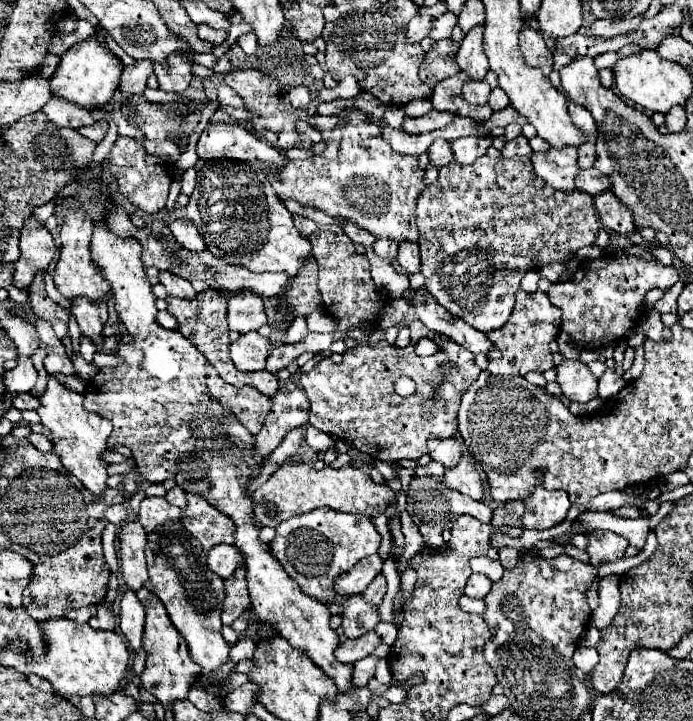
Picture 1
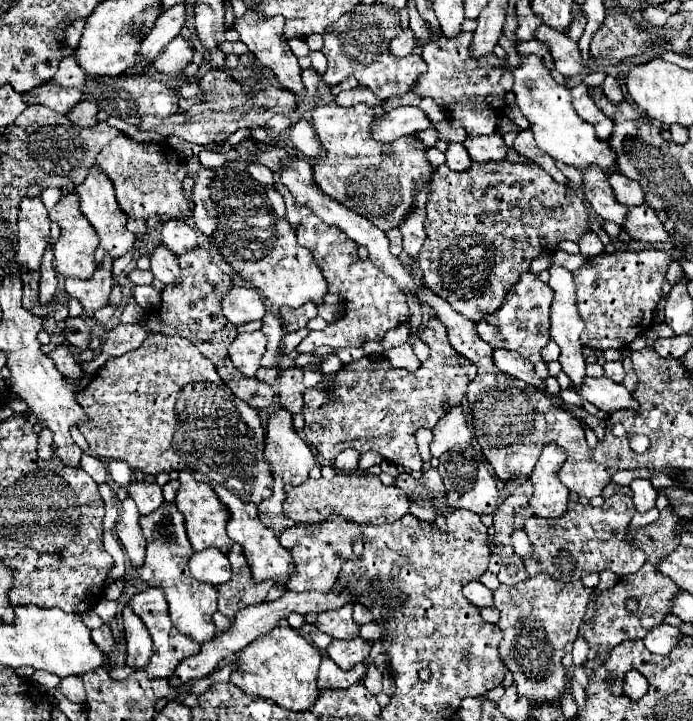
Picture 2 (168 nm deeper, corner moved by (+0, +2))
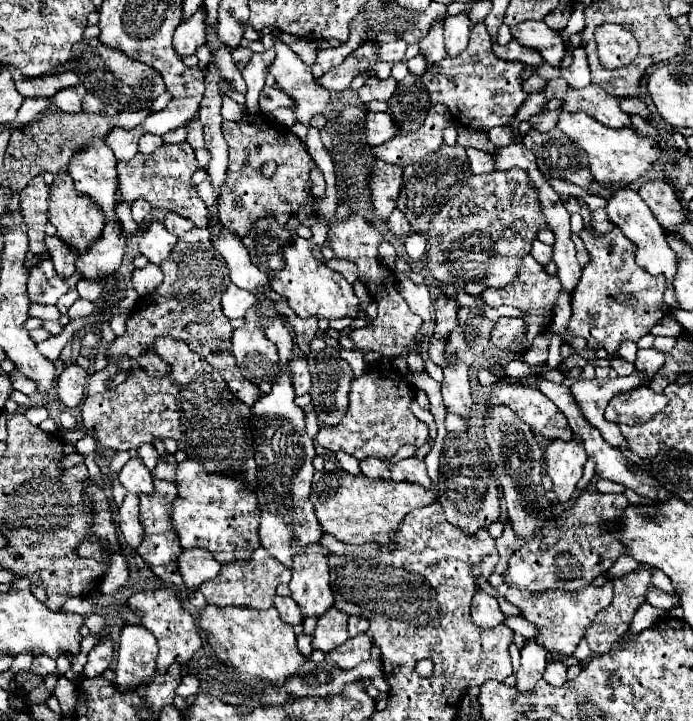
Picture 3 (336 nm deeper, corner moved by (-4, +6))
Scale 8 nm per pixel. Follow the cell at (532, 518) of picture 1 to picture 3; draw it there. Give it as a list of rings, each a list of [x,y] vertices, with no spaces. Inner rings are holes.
[[[578,435],[570,441],[552,441],[546,451],[546,463],[544,463],[544,473],[552,479],[554,483],[554,493],[558,497],[558,503],[570,501],[576,483],[582,477],[584,463],[586,463],[586,451],[582,447],[582,441]]]

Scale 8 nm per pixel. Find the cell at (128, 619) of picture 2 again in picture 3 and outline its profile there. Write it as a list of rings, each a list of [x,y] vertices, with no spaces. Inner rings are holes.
[[[126,625],[120,635],[116,679],[114,683],[126,691],[144,683],[154,675],[158,645],[154,635],[142,625]]]

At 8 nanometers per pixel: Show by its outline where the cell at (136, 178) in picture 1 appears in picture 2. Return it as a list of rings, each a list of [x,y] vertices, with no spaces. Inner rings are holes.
[[[120,135],[110,141],[98,153],[98,165],[108,171],[120,209],[130,217],[156,217],[168,215],[170,219],[188,219],[192,215],[192,201],[182,191],[182,179],[186,173],[186,157],[178,155],[170,145],[136,143],[134,139]]]

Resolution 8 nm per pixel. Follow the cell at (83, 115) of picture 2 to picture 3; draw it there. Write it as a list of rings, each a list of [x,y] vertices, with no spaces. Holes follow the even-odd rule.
[[[76,85],[76,87],[68,87],[68,89],[58,91],[58,95],[54,95],[52,101],[58,105],[60,111],[82,113],[82,101],[84,101],[86,93],[88,91],[82,85]]]

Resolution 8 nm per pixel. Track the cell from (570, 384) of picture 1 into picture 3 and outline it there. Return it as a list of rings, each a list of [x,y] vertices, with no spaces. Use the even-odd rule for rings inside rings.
[[[636,387],[614,395],[606,407],[606,419],[626,425],[642,425],[652,415],[666,407],[668,399],[664,393],[654,393],[650,387]]]

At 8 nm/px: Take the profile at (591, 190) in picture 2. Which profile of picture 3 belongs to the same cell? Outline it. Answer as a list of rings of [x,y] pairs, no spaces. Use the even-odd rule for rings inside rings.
[[[618,187],[610,199],[606,199],[606,213],[610,217],[610,221],[622,229],[622,233],[636,243],[636,263],[640,267],[644,267],[646,271],[650,271],[652,275],[664,275],[666,281],[672,283],[674,275],[676,275],[676,255],[672,251],[672,247],[666,241],[664,229],[660,227],[660,223],[656,221],[656,217],[652,215],[650,207],[642,201],[642,197],[632,191],[630,187]]]

